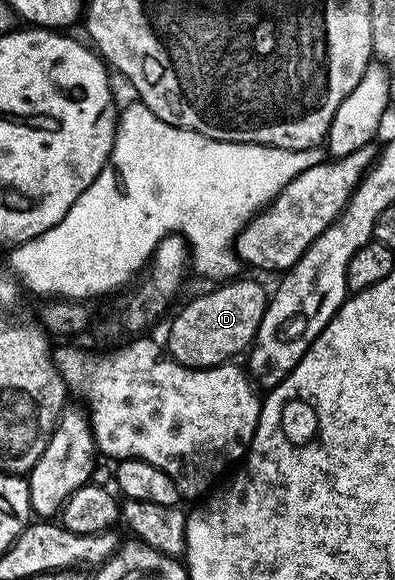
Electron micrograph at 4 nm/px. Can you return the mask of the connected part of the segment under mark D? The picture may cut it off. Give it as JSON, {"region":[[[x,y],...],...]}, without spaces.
{"region":[[[239,278],[220,282],[215,285],[220,287],[189,300],[172,317],[167,327],[166,354],[186,367],[216,367],[232,362],[239,357],[235,355],[250,348],[267,308],[269,291],[251,279]]]}

